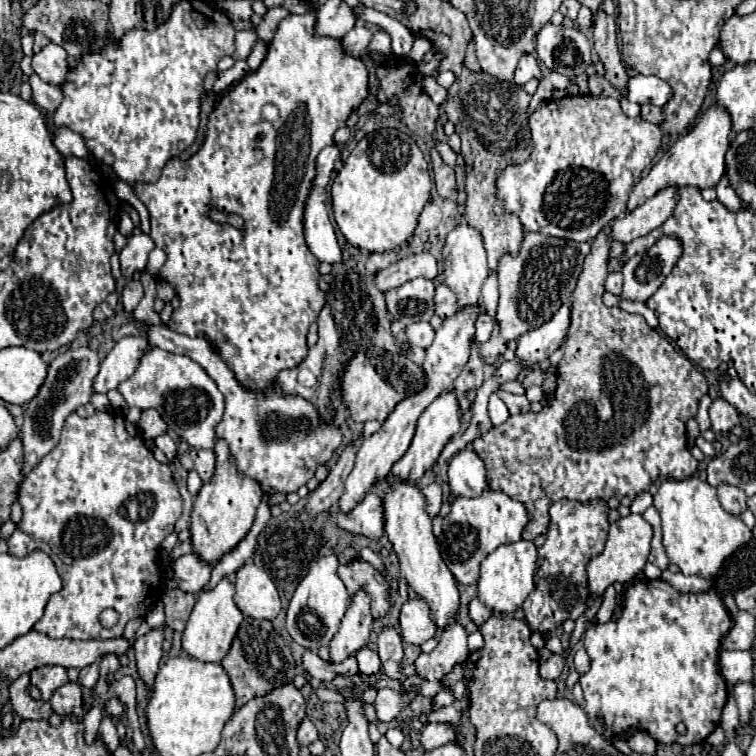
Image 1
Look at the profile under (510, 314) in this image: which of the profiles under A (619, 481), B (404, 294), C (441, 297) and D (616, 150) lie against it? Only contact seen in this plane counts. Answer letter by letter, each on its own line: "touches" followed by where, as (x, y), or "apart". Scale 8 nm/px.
A: touches (582, 264)
B: apart
C: apart
D: touches (556, 236)

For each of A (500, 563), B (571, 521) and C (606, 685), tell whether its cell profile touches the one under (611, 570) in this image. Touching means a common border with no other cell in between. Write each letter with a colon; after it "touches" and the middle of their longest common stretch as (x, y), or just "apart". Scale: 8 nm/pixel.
A: apart
B: touches (592, 558)
C: touches (632, 580)

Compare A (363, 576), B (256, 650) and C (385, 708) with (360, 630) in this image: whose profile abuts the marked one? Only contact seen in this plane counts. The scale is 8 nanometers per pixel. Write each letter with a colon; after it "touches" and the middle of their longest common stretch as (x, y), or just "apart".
A: touches (369, 600)
B: apart
C: apart

